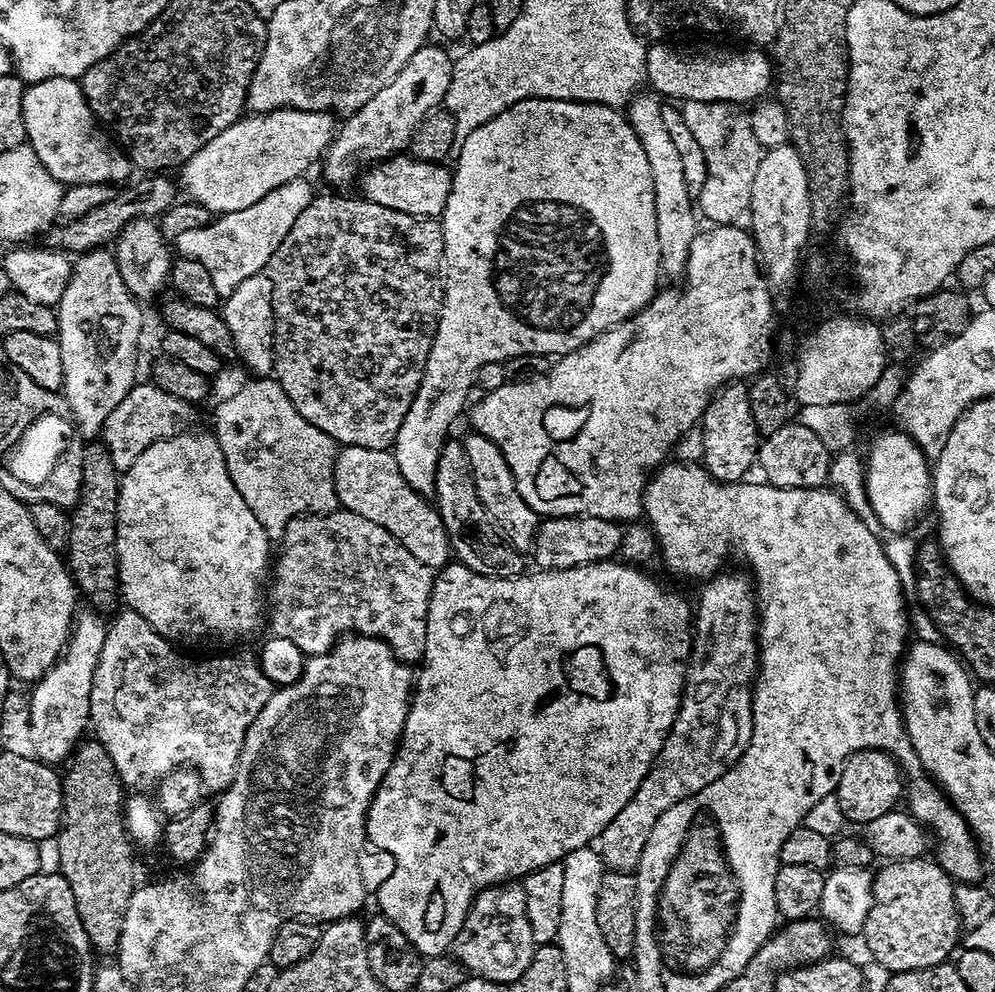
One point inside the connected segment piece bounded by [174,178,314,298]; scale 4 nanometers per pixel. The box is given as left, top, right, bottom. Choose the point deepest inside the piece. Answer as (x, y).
(237, 245)

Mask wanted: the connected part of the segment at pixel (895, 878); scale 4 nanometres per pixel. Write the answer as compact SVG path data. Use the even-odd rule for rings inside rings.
M932 858L893 860L883 867L872 877L873 905L862 933L862 941L872 955L869 957L886 966L889 974L945 963L957 951L956 943L962 940L952 877Z

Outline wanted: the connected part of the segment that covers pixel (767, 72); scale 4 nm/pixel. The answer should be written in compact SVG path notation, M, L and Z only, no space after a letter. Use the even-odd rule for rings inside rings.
M656 42L646 54L646 80L651 91L672 102L726 102L748 106L761 99L773 87L773 61L760 50L728 52L725 56L711 56L708 52L683 52L672 42Z

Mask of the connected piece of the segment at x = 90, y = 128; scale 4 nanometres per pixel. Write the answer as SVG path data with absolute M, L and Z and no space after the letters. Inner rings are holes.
M46 78L37 84L27 85L22 98L22 122L27 147L32 149L38 162L50 175L60 181L61 185L108 184L113 182L112 180L120 180L127 176L130 161L127 155L121 154L119 151L116 153L112 149L114 144L109 133L101 127L96 117L93 116L88 103L84 101L84 91L80 88L79 79Z

